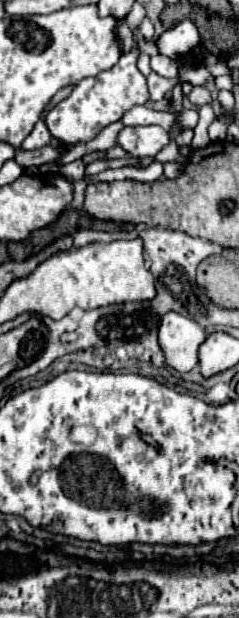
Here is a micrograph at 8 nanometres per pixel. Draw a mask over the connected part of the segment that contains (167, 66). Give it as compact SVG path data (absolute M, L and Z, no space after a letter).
M152 56L150 58L150 68L160 74L162 78L174 78L178 74L178 66L172 58L166 58L166 56Z

